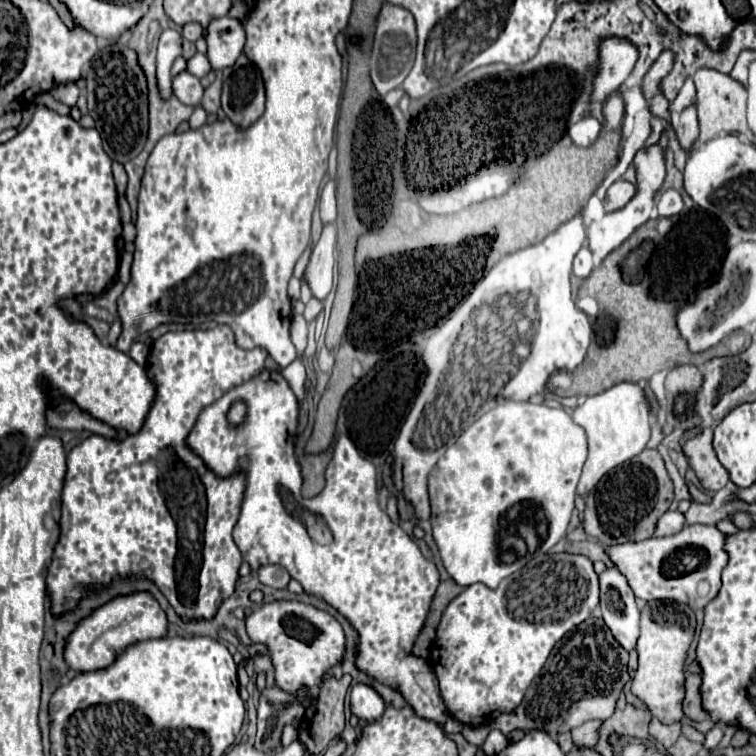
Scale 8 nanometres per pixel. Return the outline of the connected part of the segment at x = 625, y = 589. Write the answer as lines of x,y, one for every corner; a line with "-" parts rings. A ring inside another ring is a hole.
605,569
599,575
599,581
603,621
613,631
615,639
627,651
633,651
639,639
639,609
635,595
619,569

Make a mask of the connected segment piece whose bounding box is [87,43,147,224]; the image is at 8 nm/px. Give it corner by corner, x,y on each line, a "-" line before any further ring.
109,43
103,49
99,49
97,55
91,59
87,71
87,99
89,99
89,115
93,117
95,129
103,139
103,149
111,159
115,159
112,163
112,172
121,222
126,224
131,222
131,209
125,197
128,176
120,163
135,159
143,151
147,135
147,83
137,63
135,51
119,49
115,43

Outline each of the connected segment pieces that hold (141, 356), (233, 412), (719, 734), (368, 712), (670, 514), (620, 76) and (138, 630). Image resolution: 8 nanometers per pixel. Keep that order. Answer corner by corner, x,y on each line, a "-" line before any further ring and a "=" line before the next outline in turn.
135,341
135,343
131,345
131,351
129,351
129,355
131,355
131,359
133,359
135,363
139,363
139,365
145,365
145,361
147,361
147,355
149,355
149,347
147,347
145,343
141,343
141,341
=
241,401
233,403
231,409
229,409
229,413
227,413
227,421
229,421
229,425
231,425
231,427
241,425
241,423
245,421
245,417
247,417
247,405
241,403
=
715,725
709,733
707,733
707,739
705,739
705,749
715,749
719,745
719,741
723,739
723,727
721,725
=
353,685
351,689
351,713
363,721
377,721
385,711
385,701
377,691
367,685
=
671,509
671,511
667,511
667,513
659,519
655,535
657,535
657,537
675,535
675,533
679,533
679,531
683,529
683,525
685,525
685,515
679,513
679,511
675,511
675,509
=
607,37
599,41
597,59
599,65
593,77
591,101
605,99
609,93
617,91
623,85
639,59
639,51
629,39
=
137,591
131,595
119,595
107,601
105,605
97,607
95,611
91,611
89,617
77,623
77,627
65,641
63,657
65,663
77,673
97,671
109,667
115,661
115,657
129,645
145,639
157,639
163,637
165,633
167,633
167,615
151,593

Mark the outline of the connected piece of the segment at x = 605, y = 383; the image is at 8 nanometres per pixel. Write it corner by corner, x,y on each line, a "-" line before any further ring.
647,223
641,225
621,247
611,251
603,259
603,263
599,267
595,267
587,279
581,281
579,297
589,295
589,293
599,297
597,303
599,303
601,311
617,321
617,335
615,335
613,343
607,347
599,347
597,343
591,345
591,349
587,351
587,355
583,359
583,365
577,371
573,371
575,373
575,379
573,379
573,393
575,395
597,395
597,393
613,387
613,383
621,383
621,381
635,381
637,383
641,379
653,377
661,369
673,369
677,365
687,365
687,363
701,365
713,357
735,355
735,353
741,353
751,341
751,337
745,335
743,331
735,331
733,333
735,337
727,337
717,347
711,347
703,353
693,355
687,349
687,343
679,337
679,331
675,329
677,305
651,299
645,285
627,285
621,279
619,263
627,257
627,253
631,249
639,247
645,239
647,239

